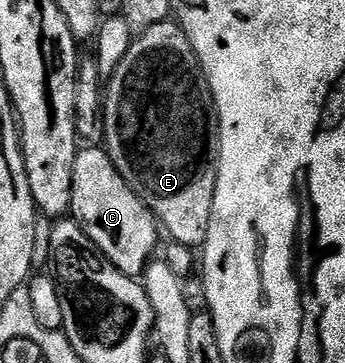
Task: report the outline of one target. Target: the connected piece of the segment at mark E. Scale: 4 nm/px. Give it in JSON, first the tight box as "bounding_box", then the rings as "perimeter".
{"bounding_box":[104,19,218,250],"perimeter":[[[172,19],[159,22],[136,33],[133,45],[123,54],[123,62],[107,84],[105,102],[104,147],[119,174],[157,217],[162,229],[169,231],[170,241],[197,250],[207,238],[213,199],[217,189],[218,145],[211,123],[209,83],[201,72],[195,50],[180,24]]]}

